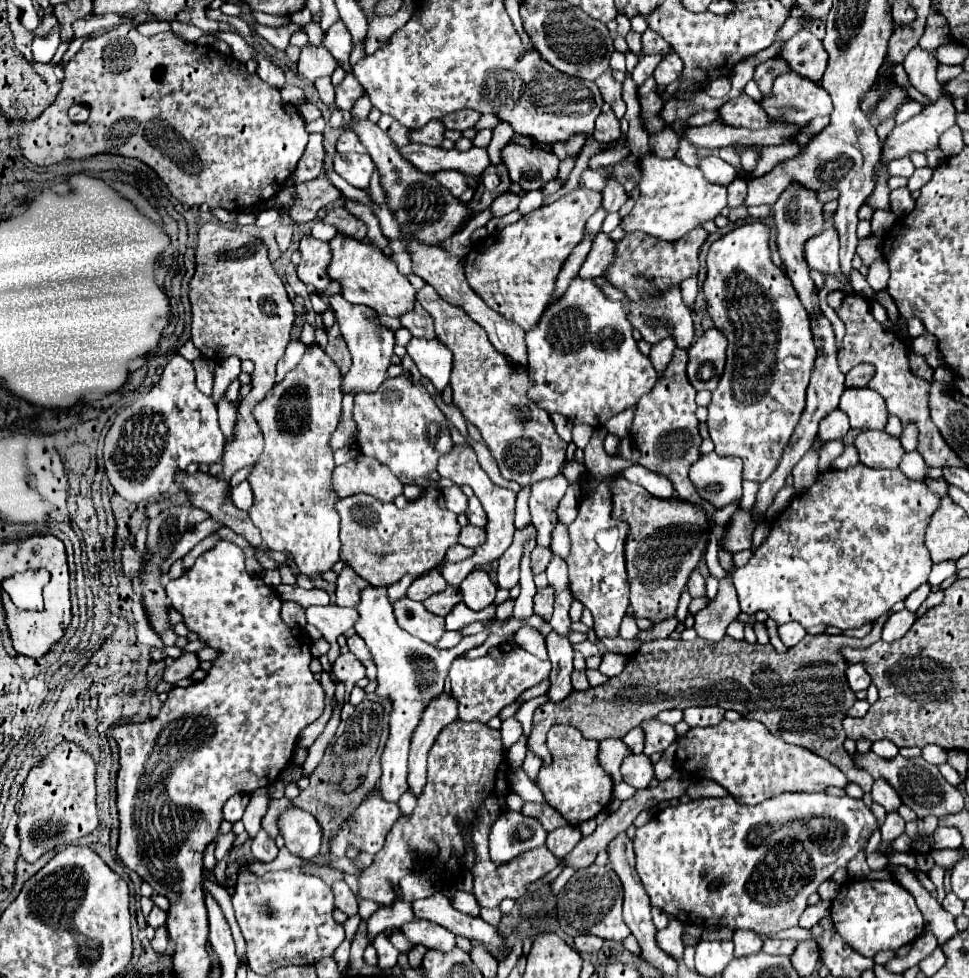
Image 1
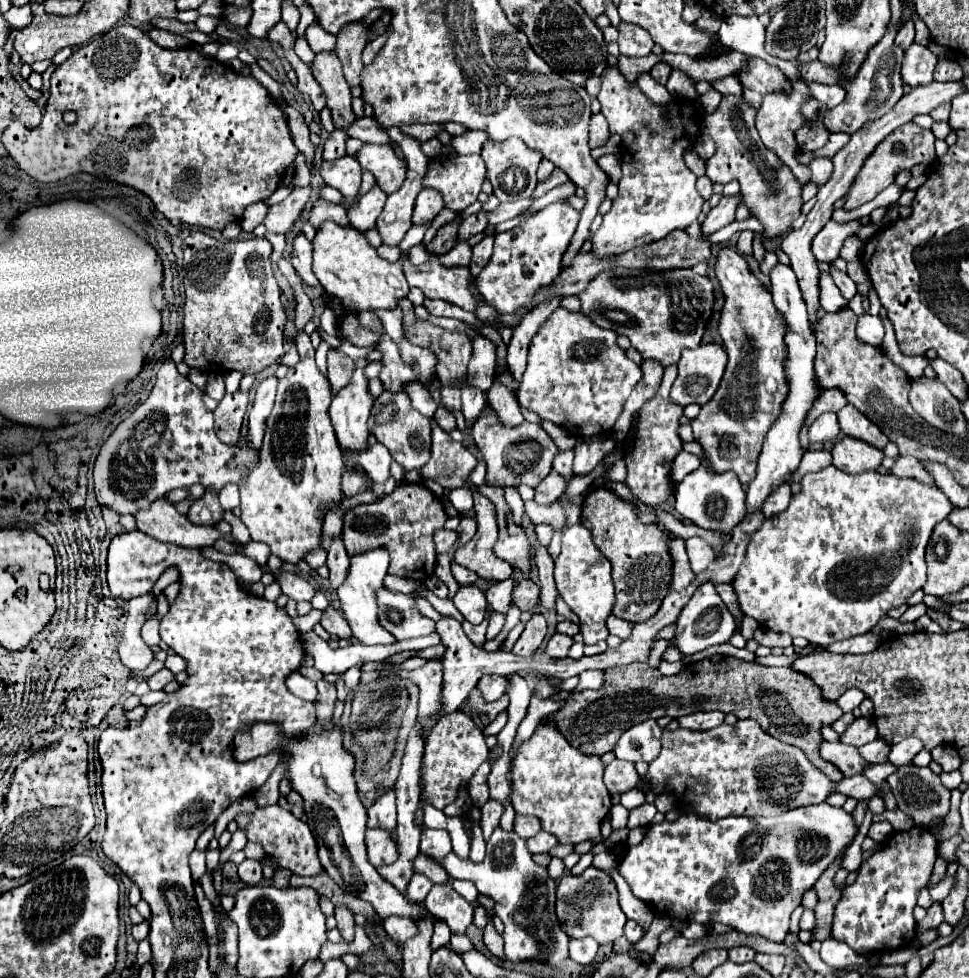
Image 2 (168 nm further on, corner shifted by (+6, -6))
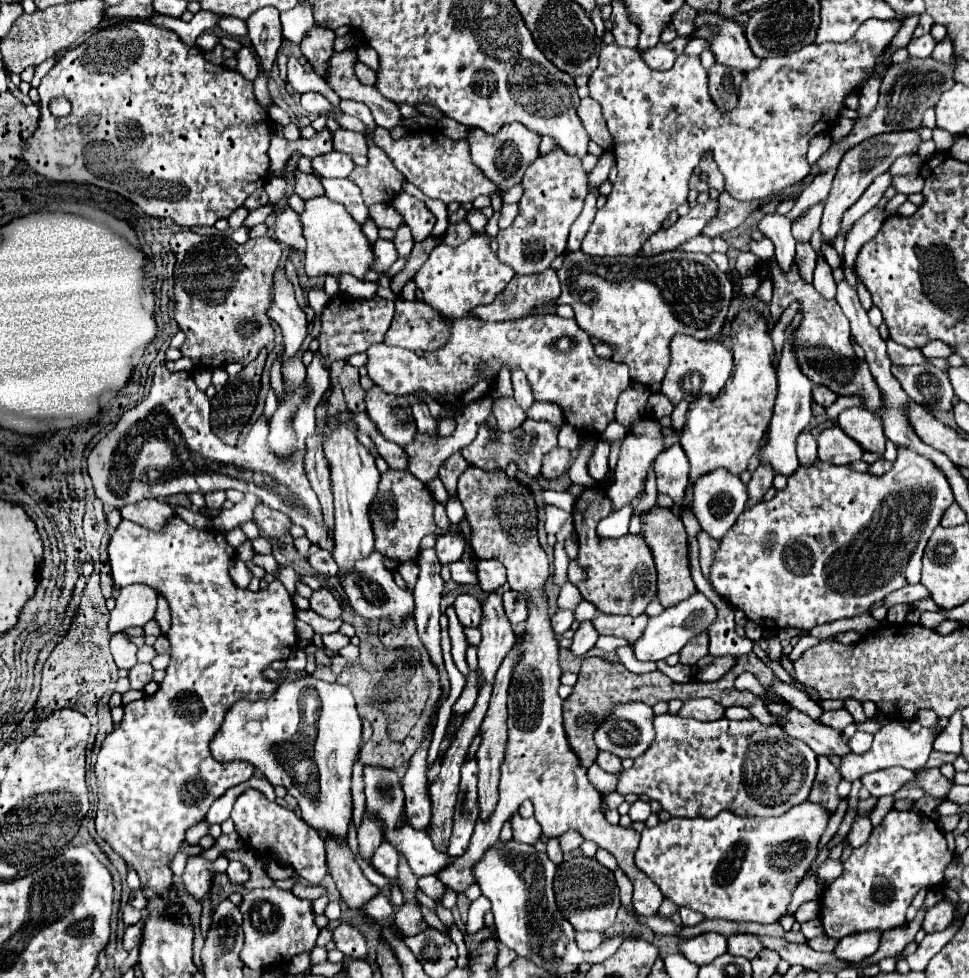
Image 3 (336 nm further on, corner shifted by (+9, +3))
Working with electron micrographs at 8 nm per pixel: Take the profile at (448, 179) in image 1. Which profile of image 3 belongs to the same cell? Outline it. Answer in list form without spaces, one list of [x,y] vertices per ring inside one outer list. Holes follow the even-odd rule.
[[[401,192],[401,196],[393,200],[393,208],[405,218],[415,242],[421,242],[427,236],[431,236],[431,230],[435,226],[435,216],[429,212],[429,208],[421,200]]]

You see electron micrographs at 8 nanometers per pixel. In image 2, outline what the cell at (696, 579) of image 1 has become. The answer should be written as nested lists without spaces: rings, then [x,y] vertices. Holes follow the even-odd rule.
[[[670,537],[670,553],[674,557],[674,577],[672,577],[670,589],[672,591],[686,589],[686,585],[692,583],[696,575],[690,569],[688,555],[686,555],[686,549],[684,549],[684,541],[680,537]]]

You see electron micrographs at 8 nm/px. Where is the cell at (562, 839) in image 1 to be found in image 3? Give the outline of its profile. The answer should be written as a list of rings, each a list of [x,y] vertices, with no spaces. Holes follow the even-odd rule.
[[[519,812],[511,816],[511,828],[513,828],[513,840],[521,844],[535,844],[541,838],[541,826],[535,818],[521,818]]]

